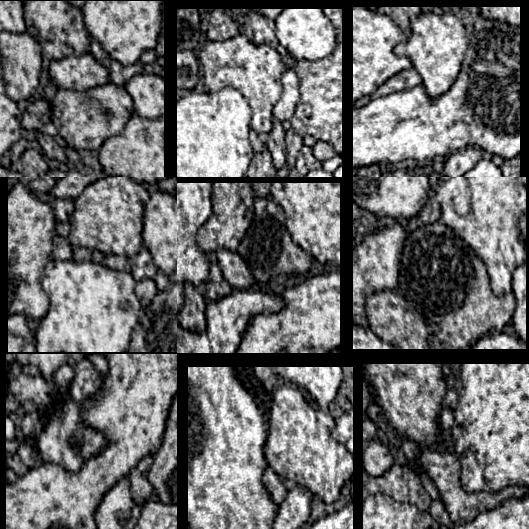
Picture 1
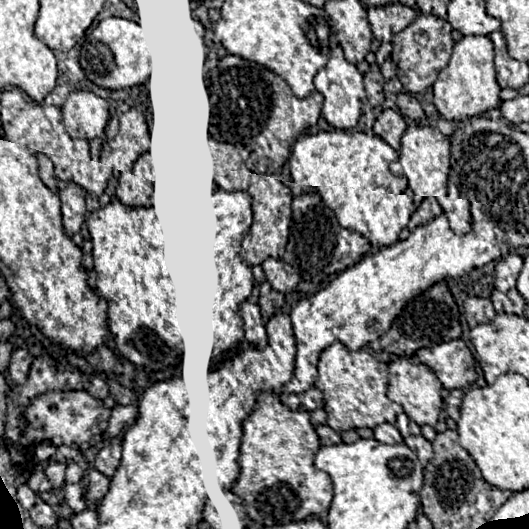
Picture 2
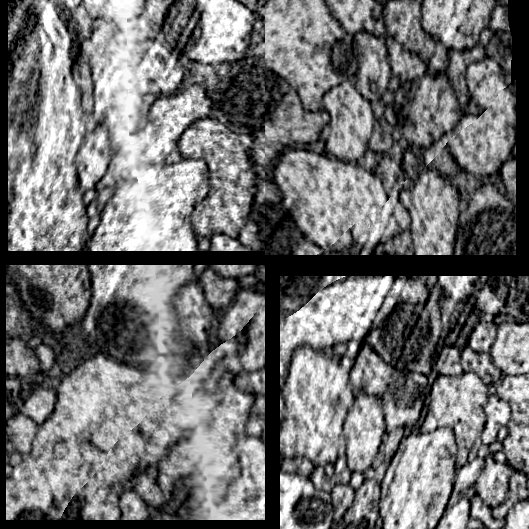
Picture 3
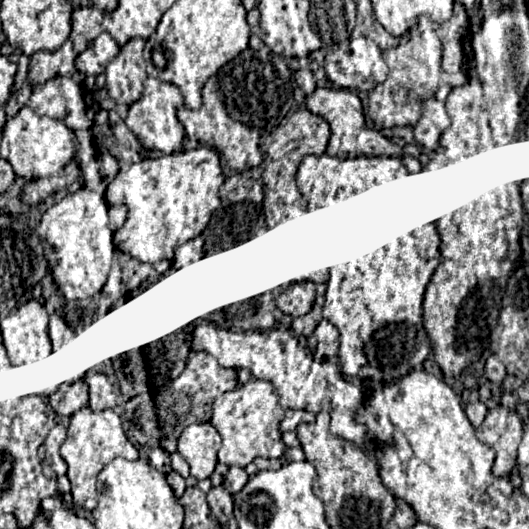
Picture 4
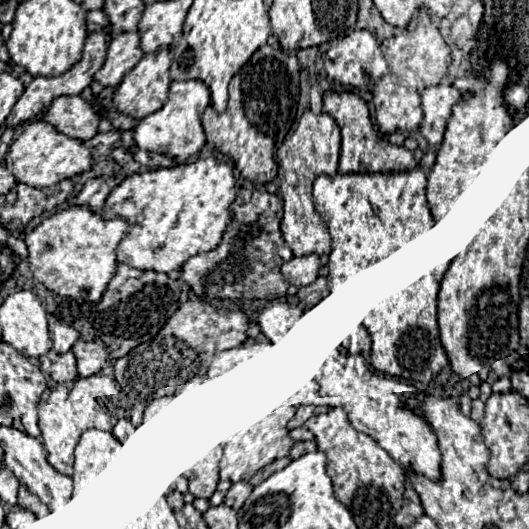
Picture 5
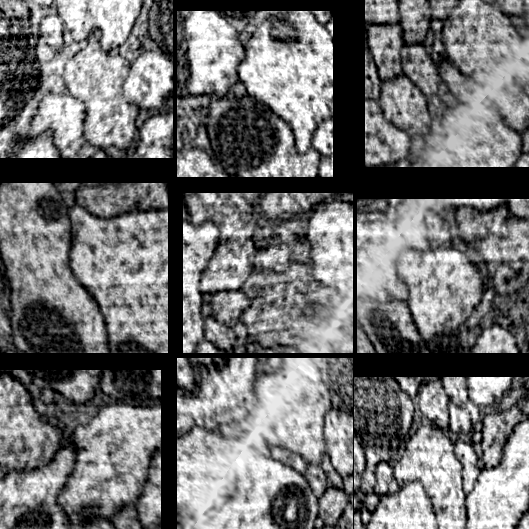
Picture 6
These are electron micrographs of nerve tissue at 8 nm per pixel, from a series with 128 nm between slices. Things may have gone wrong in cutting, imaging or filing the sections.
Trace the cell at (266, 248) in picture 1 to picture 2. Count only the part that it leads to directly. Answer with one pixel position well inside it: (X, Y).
(320, 251)

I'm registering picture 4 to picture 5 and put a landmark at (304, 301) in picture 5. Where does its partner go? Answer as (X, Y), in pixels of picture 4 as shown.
(301, 333)

